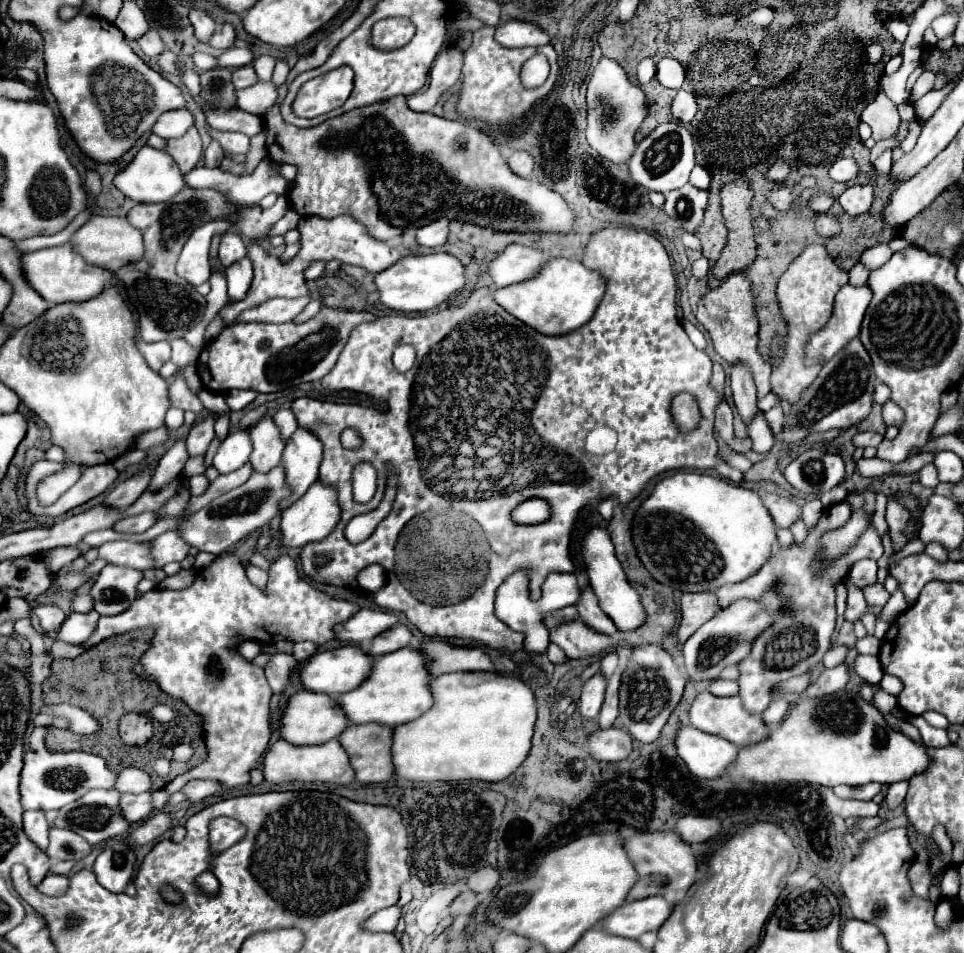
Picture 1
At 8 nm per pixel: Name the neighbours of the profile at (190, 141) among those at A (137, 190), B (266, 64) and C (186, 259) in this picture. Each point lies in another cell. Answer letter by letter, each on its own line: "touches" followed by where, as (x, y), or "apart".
A: touches (174, 161)
B: apart
C: apart

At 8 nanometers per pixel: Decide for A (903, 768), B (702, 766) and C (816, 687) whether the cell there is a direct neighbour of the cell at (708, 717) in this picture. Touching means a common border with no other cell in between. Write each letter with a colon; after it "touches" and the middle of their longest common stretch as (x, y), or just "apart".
A: touches (758, 742)
B: touches (715, 735)
C: apart

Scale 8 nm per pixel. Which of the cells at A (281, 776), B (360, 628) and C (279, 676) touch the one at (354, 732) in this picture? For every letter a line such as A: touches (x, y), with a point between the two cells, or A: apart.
A: touches (348, 758)
B: apart
C: apart

